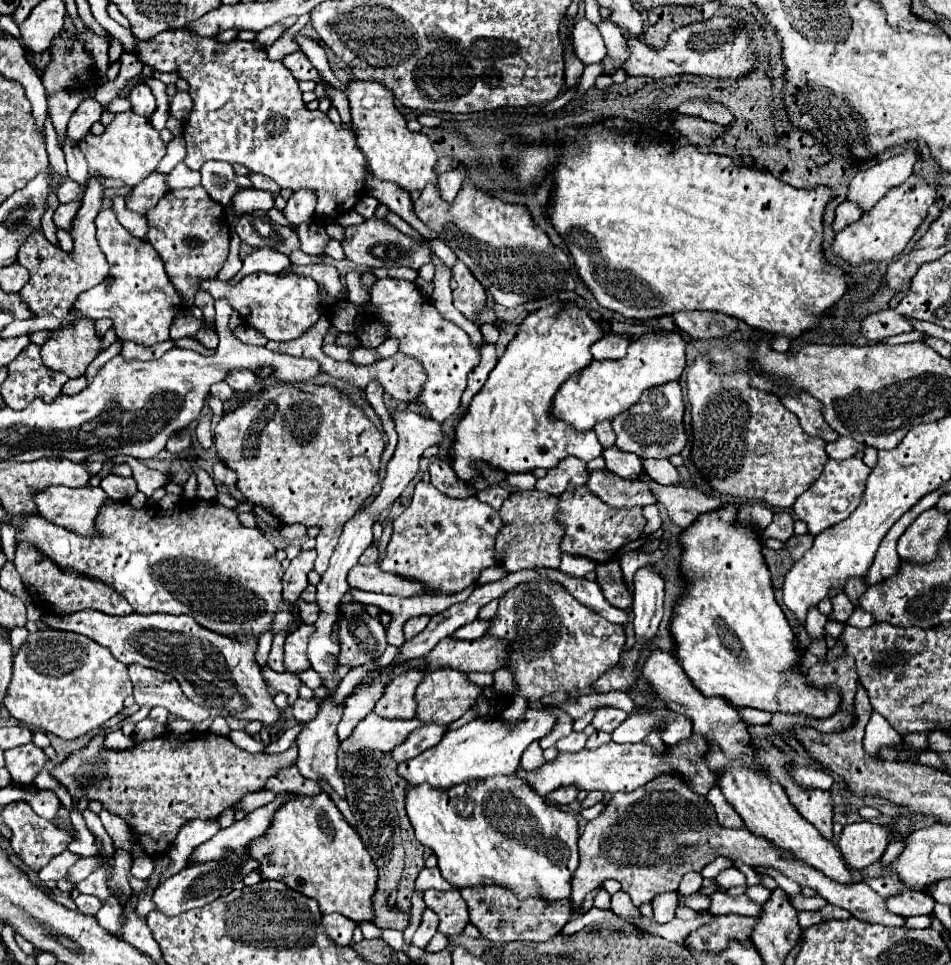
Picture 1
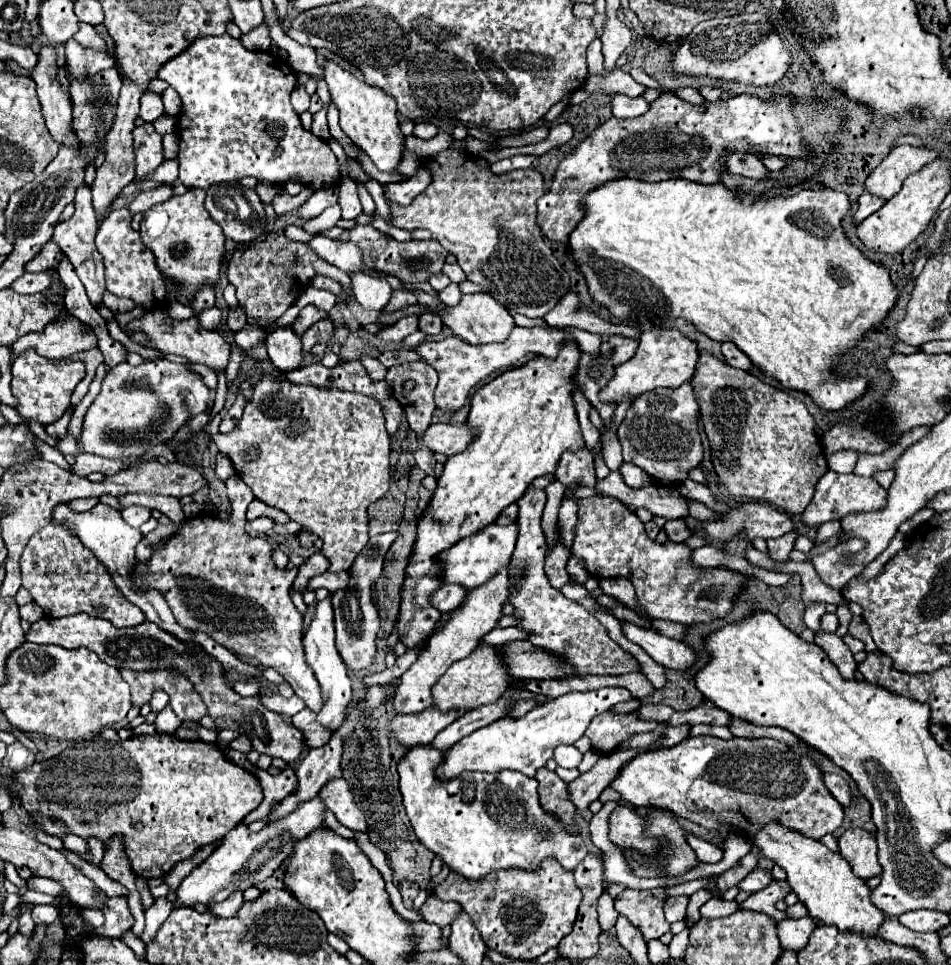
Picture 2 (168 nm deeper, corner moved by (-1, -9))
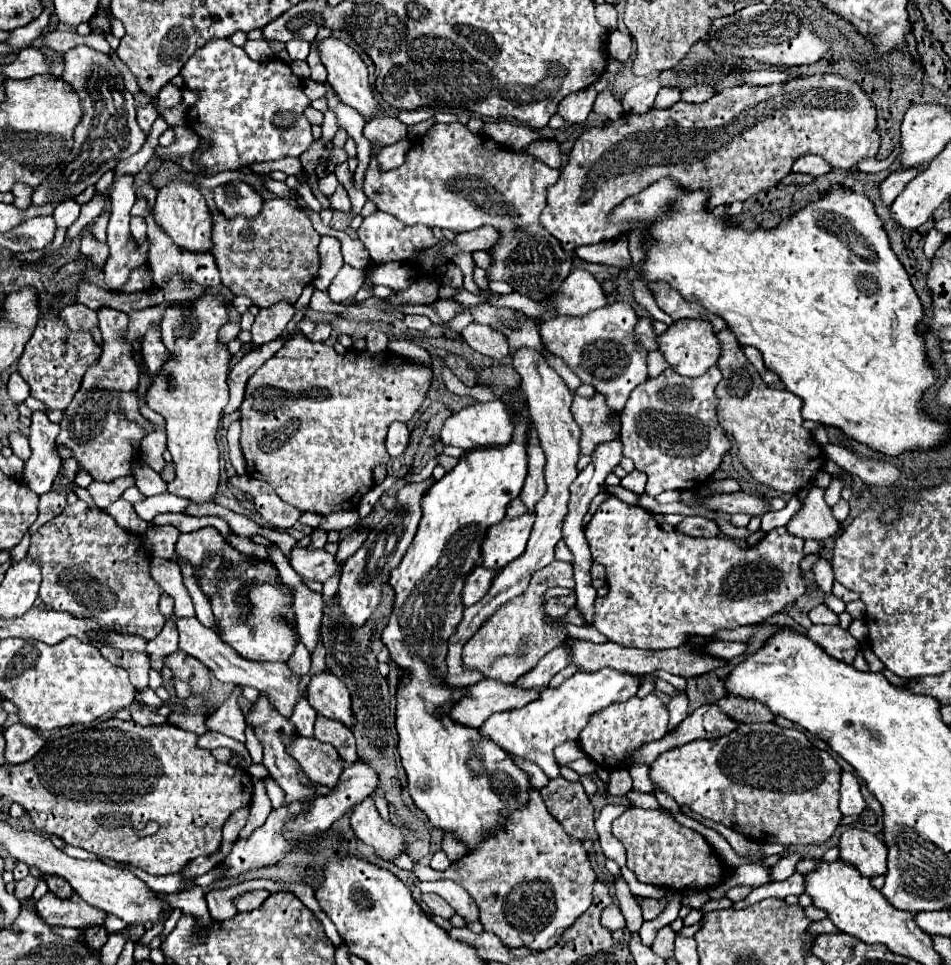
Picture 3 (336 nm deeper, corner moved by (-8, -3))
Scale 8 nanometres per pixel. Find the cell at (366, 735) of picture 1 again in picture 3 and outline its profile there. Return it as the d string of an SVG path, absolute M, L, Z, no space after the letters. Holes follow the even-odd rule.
M481 680L475 686L469 686L469 696L461 698L457 706L451 710L451 718L479 728L491 714L515 710L519 706L525 706L527 702L533 702L539 698L537 688L525 690L517 684L503 684L497 680Z

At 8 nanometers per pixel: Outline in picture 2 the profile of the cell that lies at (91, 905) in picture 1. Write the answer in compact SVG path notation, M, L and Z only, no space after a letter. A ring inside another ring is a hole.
M80 908L78 910L80 912L80 916L82 916L82 920L84 922L88 922L94 930L98 930L98 928L102 928L102 924L104 924L104 914L100 912L100 910L86 910L86 908Z

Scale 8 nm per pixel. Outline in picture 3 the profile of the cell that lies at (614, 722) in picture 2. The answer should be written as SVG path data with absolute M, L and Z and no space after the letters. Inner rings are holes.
M653 692L647 694L645 698L633 696L625 702L615 702L591 714L587 726L579 732L579 746L595 764L603 766L607 772L613 772L625 768L629 754L633 754L637 748L661 740L667 734L667 722L669 710L659 696L655 696Z

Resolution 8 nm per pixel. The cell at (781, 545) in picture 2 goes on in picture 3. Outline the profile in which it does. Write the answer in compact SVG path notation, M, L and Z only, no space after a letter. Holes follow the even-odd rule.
M607 498L599 504L585 538L591 548L591 556L597 564L605 566L609 594L595 600L593 626L609 640L641 648L641 650L667 650L679 648L689 642L691 636L713 636L719 630L733 630L737 626L759 624L769 616L781 612L805 594L807 584L799 568L805 558L803 538L787 532L787 528L775 528L765 534L755 546L739 548L733 538L693 538L681 530L665 532L657 524L655 516L641 506L625 504L617 498Z

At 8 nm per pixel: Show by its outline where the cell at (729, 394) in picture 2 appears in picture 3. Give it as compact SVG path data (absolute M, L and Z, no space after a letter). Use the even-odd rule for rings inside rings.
M723 328L717 336L723 348L717 362L723 372L723 380L717 384L719 422L735 438L737 454L757 482L793 494L793 490L811 484L825 462L821 446L811 438L809 430L801 426L801 400L795 394L789 394L789 390L767 386L745 358L743 346L737 344L737 338L729 328Z

